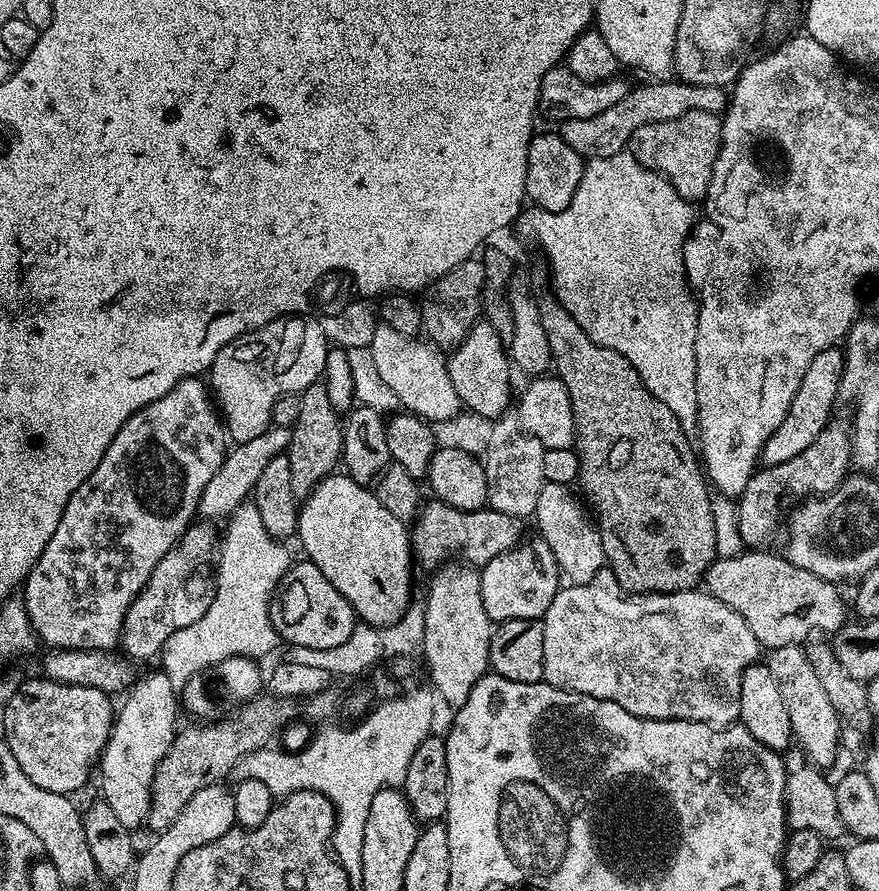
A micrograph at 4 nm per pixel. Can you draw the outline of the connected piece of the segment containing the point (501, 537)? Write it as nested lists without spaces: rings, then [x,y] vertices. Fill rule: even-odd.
[[[432,498],[416,513],[416,519],[410,528],[412,551],[417,565],[435,570],[449,558],[459,558],[473,566],[482,566],[490,562],[490,558],[498,558],[498,554],[506,554],[508,548],[521,543],[525,535],[521,517],[502,514],[487,506],[463,512],[451,508],[449,504]]]

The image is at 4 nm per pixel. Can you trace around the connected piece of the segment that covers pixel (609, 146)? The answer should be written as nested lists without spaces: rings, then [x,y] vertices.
[[[664,78],[659,82],[648,82],[641,88],[625,91],[619,100],[610,106],[610,110],[602,110],[602,114],[594,114],[594,118],[581,120],[565,120],[562,124],[562,135],[567,144],[581,158],[606,158],[615,152],[625,151],[631,141],[634,130],[647,124],[657,124],[684,116],[687,112],[723,113],[730,103],[730,96],[717,84],[686,84],[676,78]]]

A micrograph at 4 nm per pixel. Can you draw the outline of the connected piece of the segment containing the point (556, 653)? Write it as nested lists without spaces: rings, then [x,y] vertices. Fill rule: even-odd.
[[[610,570],[598,572],[590,582],[585,584],[569,583],[556,593],[554,602],[542,617],[542,662],[544,663],[543,683],[561,688],[567,692],[577,692],[583,696],[593,696],[599,700],[609,700],[622,710],[647,720],[689,720],[710,724],[713,728],[727,728],[729,724],[740,719],[740,691],[744,671],[751,664],[761,659],[762,649],[758,638],[750,631],[750,626],[737,614],[733,608],[718,602],[718,598],[709,596],[704,590],[689,590],[687,592],[625,592],[618,578]]]

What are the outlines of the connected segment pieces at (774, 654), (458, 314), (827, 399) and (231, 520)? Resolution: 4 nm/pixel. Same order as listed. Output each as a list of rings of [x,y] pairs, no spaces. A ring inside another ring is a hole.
[[[798,644],[778,646],[767,653],[766,663],[770,674],[774,674],[774,682],[778,682],[778,690],[782,694],[782,703],[786,706],[786,714],[790,714],[790,726],[795,743],[809,756],[817,769],[828,770],[836,760],[836,751],[840,748],[840,716],[830,706],[826,693],[822,690],[822,682],[814,675],[810,662],[806,662],[803,647]]]
[[[479,259],[463,260],[458,266],[434,283],[429,284],[423,293],[424,300],[419,301],[420,312],[424,316],[423,331],[428,331],[427,339],[437,349],[451,350],[456,347],[468,333],[469,328],[481,319],[482,305],[480,295],[484,289],[484,265]]]
[[[833,346],[814,354],[814,362],[806,366],[806,374],[802,374],[802,382],[798,382],[798,390],[790,402],[790,410],[786,410],[786,418],[782,418],[782,426],[766,438],[764,449],[760,451],[759,463],[772,467],[788,462],[794,454],[806,450],[818,438],[818,434],[828,423],[832,412],[832,402],[836,402],[840,388],[840,375],[844,369],[844,353],[839,347]]]
[[[255,504],[238,505],[227,517],[219,537],[218,555],[214,560],[214,591],[209,609],[198,622],[171,634],[158,656],[159,662],[177,690],[183,689],[190,677],[209,664],[217,664],[231,656],[260,658],[263,652],[278,644],[276,628],[268,613],[280,579],[290,567],[285,545],[262,526]]]

